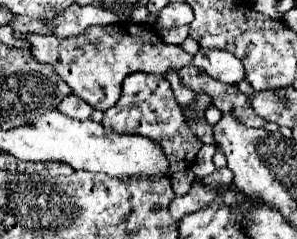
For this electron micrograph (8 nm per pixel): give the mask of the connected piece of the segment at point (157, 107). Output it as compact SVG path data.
M128 74L122 82L122 96L112 108L104 112L102 126L106 130L114 130L116 134L138 134L152 138L152 142L160 142L164 154L168 154L168 174L188 170L202 146L202 142L186 128L186 118L174 98L170 82L156 74Z

